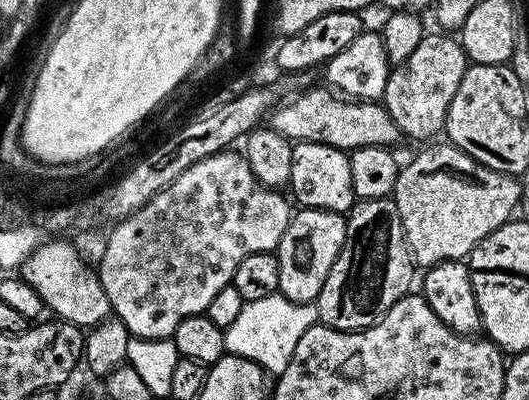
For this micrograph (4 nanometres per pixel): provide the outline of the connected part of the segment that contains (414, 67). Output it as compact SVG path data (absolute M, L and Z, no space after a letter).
M434 31L431 37L430 34L423 36L416 51L408 55L405 63L391 68L384 107L396 123L399 134L406 136L407 133L414 141L426 141L445 130L448 107L452 107L460 79L464 79L468 64L466 52L455 38L453 41L450 37L453 36L438 31Z

